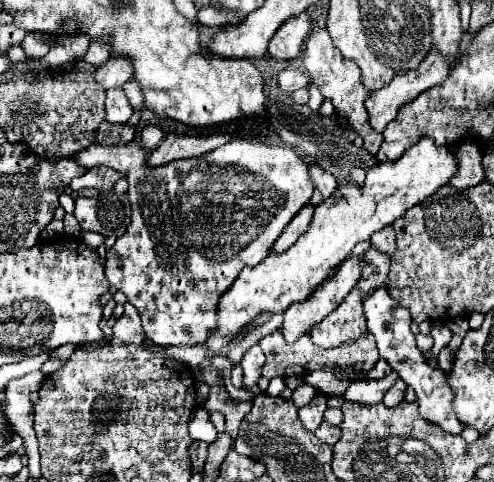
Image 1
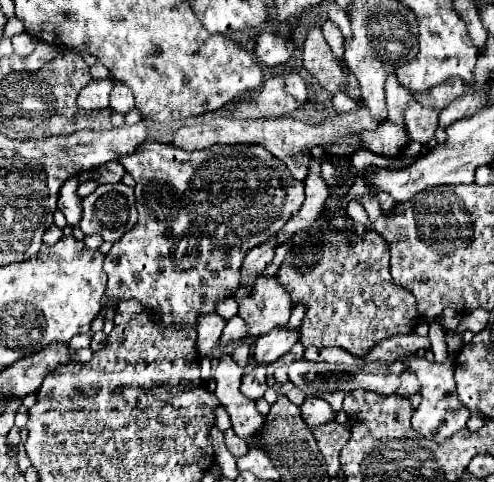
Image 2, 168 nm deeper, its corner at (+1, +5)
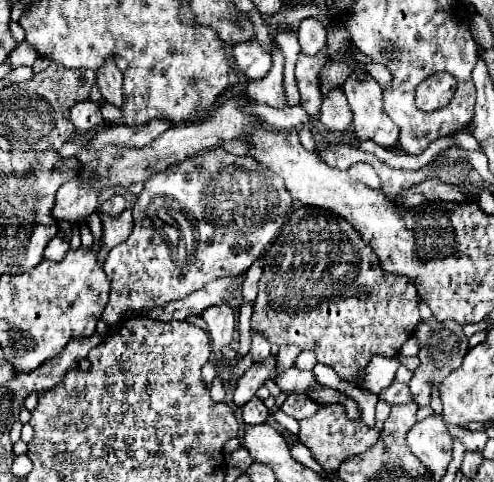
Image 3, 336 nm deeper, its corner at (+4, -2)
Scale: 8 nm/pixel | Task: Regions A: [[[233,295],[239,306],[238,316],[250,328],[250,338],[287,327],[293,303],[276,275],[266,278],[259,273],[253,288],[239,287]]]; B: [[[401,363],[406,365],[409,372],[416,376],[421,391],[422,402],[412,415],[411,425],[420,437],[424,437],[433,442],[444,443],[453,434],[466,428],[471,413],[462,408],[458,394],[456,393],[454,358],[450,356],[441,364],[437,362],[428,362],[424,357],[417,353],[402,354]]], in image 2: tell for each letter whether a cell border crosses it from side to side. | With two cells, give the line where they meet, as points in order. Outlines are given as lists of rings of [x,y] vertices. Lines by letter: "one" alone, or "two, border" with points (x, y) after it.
A: one
B: one

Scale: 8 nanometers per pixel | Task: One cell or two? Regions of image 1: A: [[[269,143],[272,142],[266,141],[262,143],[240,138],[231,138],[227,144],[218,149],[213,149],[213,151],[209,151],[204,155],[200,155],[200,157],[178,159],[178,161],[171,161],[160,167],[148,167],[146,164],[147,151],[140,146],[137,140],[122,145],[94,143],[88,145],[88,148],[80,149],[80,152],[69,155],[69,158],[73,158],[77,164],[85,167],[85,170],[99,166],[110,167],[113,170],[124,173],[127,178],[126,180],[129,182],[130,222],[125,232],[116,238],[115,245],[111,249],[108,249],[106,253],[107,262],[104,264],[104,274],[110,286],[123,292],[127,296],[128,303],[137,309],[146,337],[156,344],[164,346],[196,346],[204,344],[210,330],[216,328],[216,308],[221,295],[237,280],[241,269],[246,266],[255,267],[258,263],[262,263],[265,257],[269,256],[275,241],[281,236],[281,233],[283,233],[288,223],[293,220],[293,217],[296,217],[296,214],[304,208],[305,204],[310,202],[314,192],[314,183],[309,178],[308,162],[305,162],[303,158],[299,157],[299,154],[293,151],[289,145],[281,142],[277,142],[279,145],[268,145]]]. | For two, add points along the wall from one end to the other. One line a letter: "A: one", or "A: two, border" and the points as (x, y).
A: one

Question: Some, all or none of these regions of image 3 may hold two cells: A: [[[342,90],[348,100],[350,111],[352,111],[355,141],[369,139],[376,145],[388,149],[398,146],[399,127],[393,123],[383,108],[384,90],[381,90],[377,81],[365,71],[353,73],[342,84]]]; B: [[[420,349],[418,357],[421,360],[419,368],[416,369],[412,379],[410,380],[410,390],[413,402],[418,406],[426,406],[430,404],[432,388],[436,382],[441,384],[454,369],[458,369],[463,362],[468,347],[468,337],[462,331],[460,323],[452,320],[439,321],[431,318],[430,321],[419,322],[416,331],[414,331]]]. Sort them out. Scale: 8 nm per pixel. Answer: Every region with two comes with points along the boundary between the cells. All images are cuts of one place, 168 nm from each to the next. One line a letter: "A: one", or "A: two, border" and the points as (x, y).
A: one
B: one

